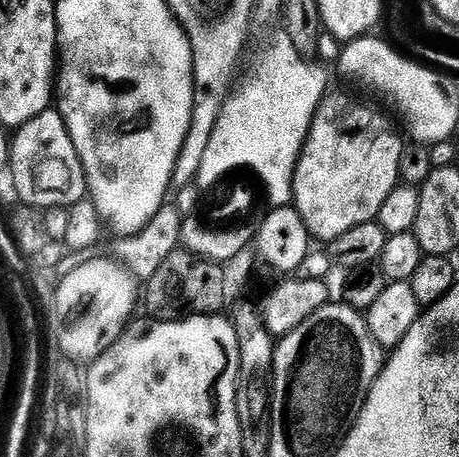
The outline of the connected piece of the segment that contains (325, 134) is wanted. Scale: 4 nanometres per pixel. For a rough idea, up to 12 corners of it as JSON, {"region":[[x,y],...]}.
{"region":[[324,94],[291,182],[312,240],[378,220],[405,143]]}

